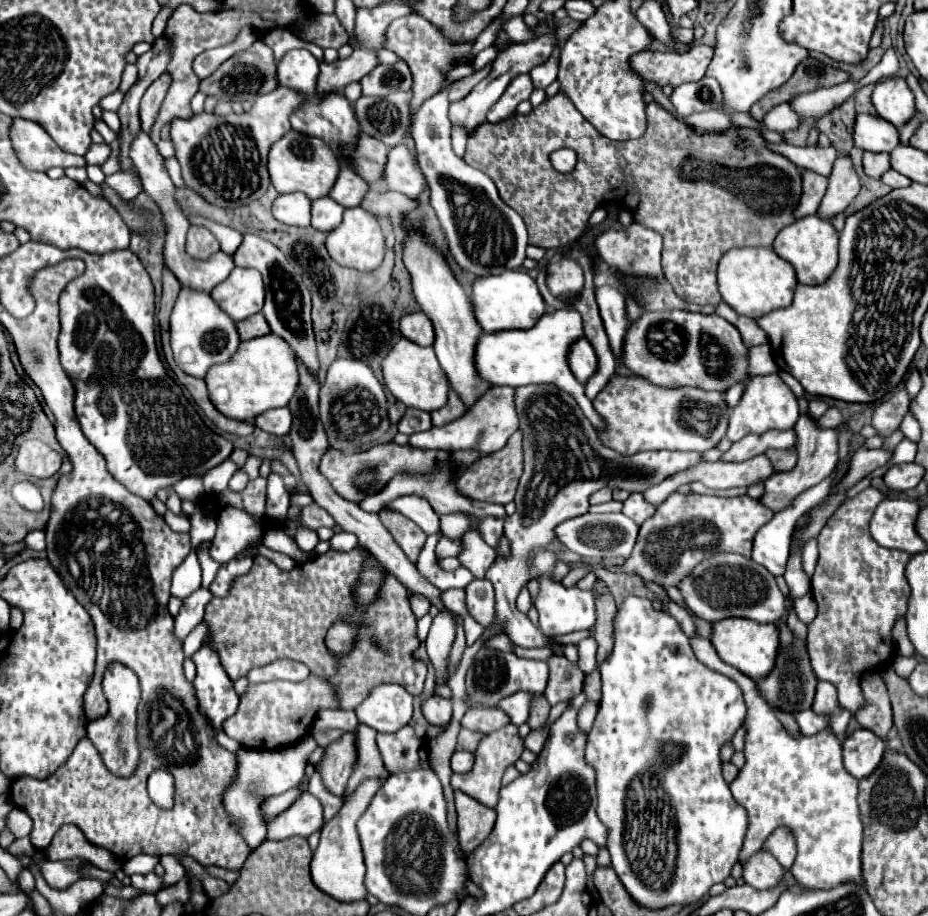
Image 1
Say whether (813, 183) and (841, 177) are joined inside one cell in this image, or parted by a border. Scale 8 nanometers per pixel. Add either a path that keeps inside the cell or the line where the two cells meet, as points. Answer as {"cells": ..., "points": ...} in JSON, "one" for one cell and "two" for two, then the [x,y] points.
{"cells":"two","points":[[816,215],[816,212],[820,207],[820,202],[822,201],[824,194],[826,194],[826,190],[829,184],[828,177]]}

